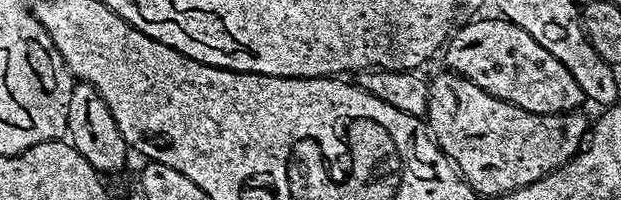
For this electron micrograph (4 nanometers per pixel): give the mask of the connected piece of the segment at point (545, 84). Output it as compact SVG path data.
M474 20L451 35L444 45L445 67L488 94L536 114L572 112L583 107L584 97L576 78L532 34L520 30L512 21Z

